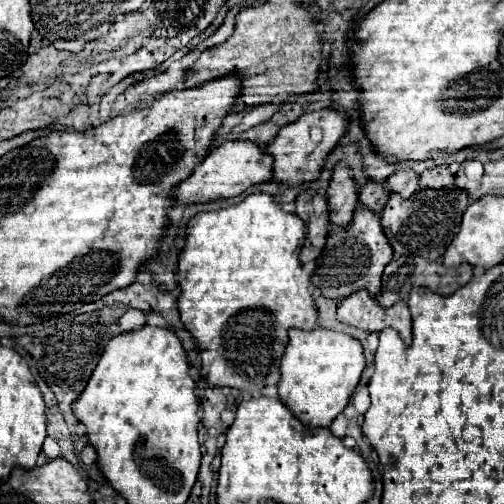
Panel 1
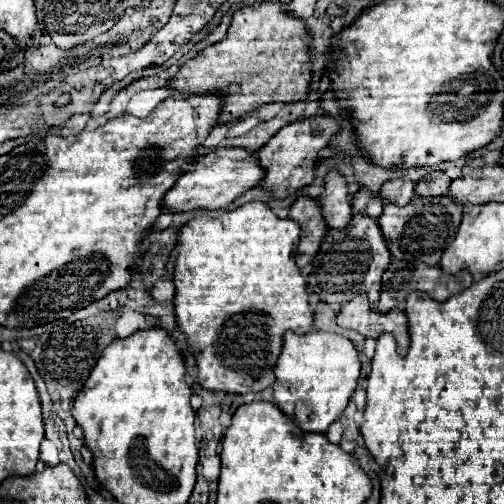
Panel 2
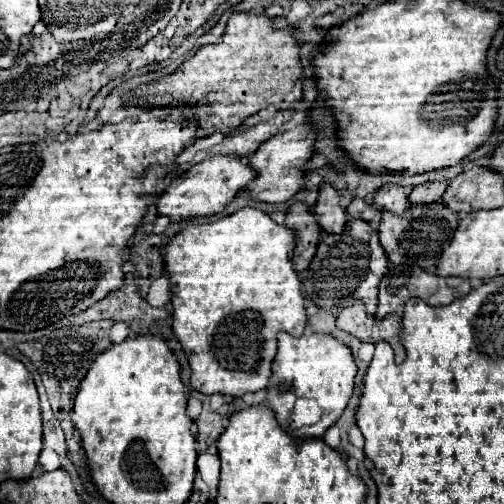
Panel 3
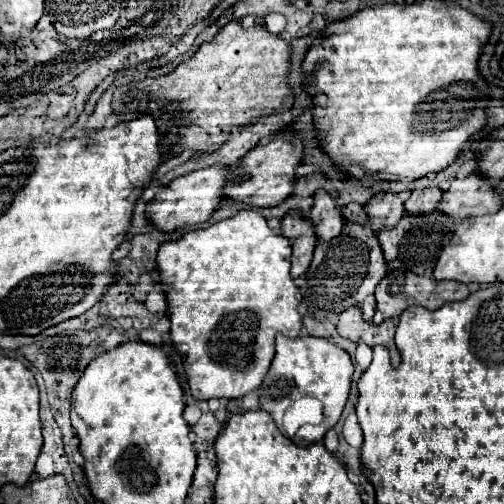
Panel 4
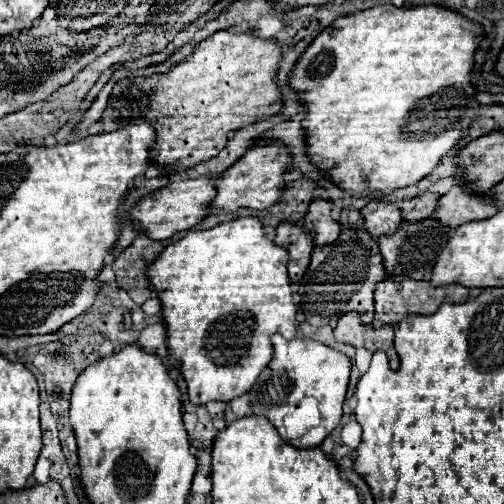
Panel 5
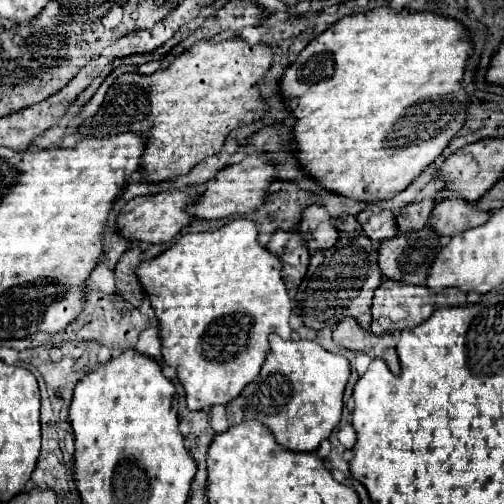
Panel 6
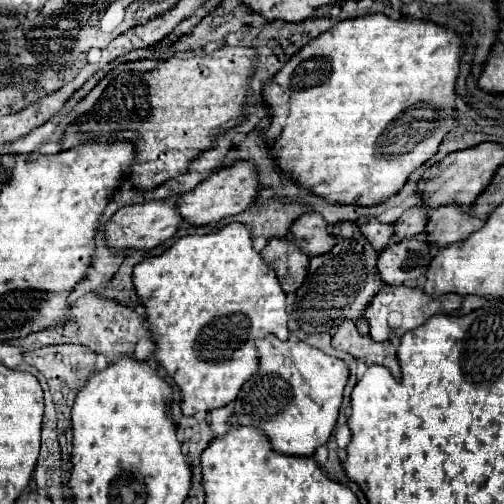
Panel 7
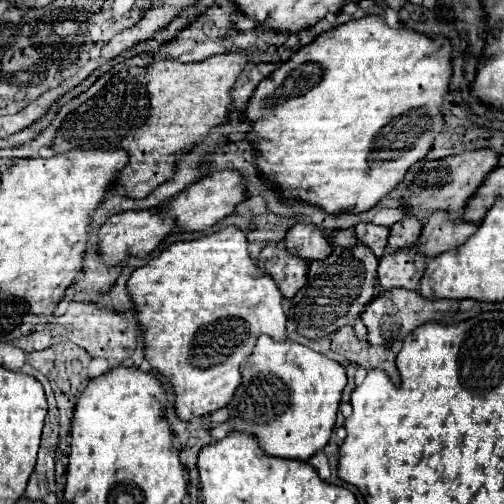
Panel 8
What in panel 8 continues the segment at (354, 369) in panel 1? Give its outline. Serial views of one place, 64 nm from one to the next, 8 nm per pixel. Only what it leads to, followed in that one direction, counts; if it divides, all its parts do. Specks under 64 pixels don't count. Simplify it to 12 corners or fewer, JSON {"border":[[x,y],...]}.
{"border":[[260,336],[230,430],[306,462],[328,444],[346,370]]}

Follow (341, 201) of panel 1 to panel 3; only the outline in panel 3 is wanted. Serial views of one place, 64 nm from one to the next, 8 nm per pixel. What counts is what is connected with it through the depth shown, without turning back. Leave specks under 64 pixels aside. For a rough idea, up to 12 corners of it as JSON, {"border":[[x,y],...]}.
{"border":[[330,184],[318,188],[314,206],[318,226],[340,234],[346,210],[340,192]]}

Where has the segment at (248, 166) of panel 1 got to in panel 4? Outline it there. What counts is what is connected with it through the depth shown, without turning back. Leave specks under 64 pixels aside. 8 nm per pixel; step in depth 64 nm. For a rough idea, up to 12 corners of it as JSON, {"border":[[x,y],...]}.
{"border":[[234,168],[172,180],[148,204],[160,232],[206,222]]}

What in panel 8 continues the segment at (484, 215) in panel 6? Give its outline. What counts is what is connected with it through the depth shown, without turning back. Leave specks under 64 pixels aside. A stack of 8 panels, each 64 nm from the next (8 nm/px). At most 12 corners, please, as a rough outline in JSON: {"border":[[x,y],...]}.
{"border":[[434,212],[416,242],[424,256],[456,250],[476,224]]}

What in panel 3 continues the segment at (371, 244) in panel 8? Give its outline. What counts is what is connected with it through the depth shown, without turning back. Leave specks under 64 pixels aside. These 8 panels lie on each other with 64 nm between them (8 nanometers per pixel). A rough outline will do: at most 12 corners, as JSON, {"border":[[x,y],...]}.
{"border":[[388,184],[374,196],[380,212],[400,214],[408,208],[408,188]]}

